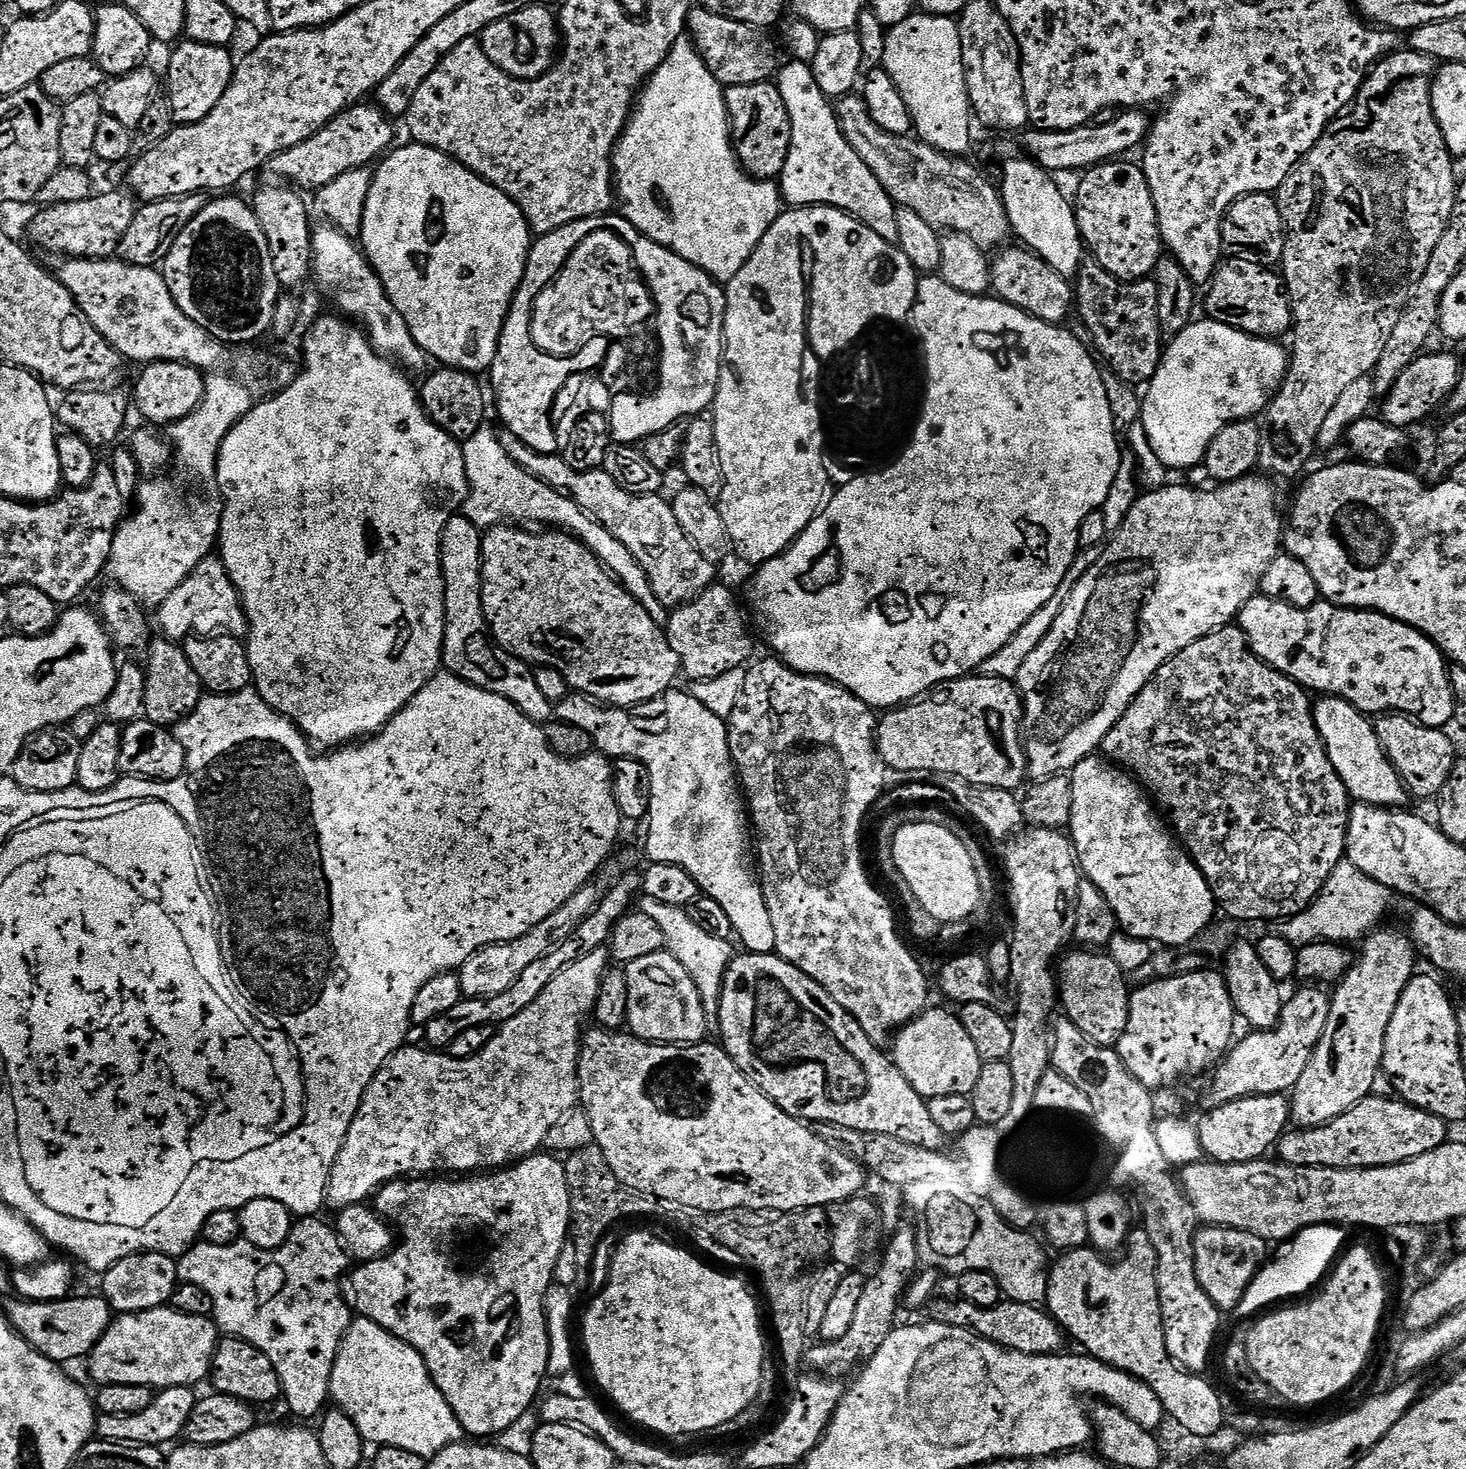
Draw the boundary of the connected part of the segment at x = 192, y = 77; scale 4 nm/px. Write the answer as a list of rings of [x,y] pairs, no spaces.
[[[180,42],[175,48],[176,53],[168,64],[168,100],[172,103],[170,116],[180,126],[197,124],[212,115],[214,106],[218,106],[218,102],[232,85],[232,56],[228,53],[230,51],[227,47],[218,45]]]

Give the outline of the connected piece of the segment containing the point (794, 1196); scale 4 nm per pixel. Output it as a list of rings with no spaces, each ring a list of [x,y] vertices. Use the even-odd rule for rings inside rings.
[[[599,1026],[589,1027],[582,1036],[578,1075],[580,1078],[580,1098],[582,1111],[590,1118],[592,1138],[602,1150],[604,1161],[622,1183],[636,1192],[657,1196],[659,1200],[678,1202],[682,1206],[694,1206],[703,1212],[729,1212],[739,1208],[753,1208],[759,1212],[798,1212],[805,1208],[826,1209],[829,1204],[842,1203],[852,1197],[859,1197],[865,1190],[866,1169],[852,1156],[847,1156],[841,1148],[836,1148],[823,1140],[819,1131],[812,1132],[807,1123],[786,1114],[768,1095],[748,1079],[741,1068],[733,1062],[719,1043],[708,1044],[653,1044],[629,1034],[627,1031],[609,1031]]]

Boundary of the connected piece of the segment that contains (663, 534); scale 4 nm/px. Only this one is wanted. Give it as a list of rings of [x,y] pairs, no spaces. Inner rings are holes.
[[[515,438],[509,439],[507,446],[508,453],[527,472],[578,502],[584,512],[610,530],[610,534],[614,534],[614,538],[618,538],[618,542],[622,542],[634,554],[665,609],[675,610],[717,583],[716,568],[712,565],[715,563],[684,533],[676,511],[667,499],[663,500],[663,495],[639,496],[628,492],[615,475],[611,471],[604,472],[603,467],[577,468],[571,459],[564,457],[563,460],[555,451],[528,448]]]

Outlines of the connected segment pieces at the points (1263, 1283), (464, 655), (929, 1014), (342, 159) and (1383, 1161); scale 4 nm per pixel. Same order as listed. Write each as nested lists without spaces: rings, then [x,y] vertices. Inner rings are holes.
[[[1318,1224],[1314,1227],[1308,1227],[1299,1235],[1293,1237],[1292,1244],[1295,1245],[1294,1248],[1288,1249],[1283,1259],[1278,1258],[1274,1262],[1272,1260],[1267,1263],[1256,1275],[1251,1286],[1246,1289],[1242,1302],[1236,1309],[1237,1315],[1244,1318],[1252,1315],[1252,1317],[1255,1317],[1274,1305],[1301,1297],[1298,1295],[1306,1291],[1312,1282],[1311,1274],[1324,1273],[1322,1275],[1325,1275],[1331,1265],[1337,1261],[1345,1247],[1345,1232],[1347,1231],[1339,1225]]]
[[[462,514],[454,515],[446,524],[440,543],[440,561],[444,571],[444,659],[443,667],[456,676],[461,676],[466,682],[478,686],[482,690],[490,690],[502,698],[506,698],[522,714],[532,720],[544,722],[549,719],[550,703],[545,694],[538,688],[534,671],[520,657],[512,655],[506,648],[496,643],[484,617],[484,536],[481,529],[476,527]]]
[[[929,1007],[899,1029],[894,1039],[895,1064],[916,1093],[925,1098],[950,1094],[971,1097],[974,1082],[978,1082],[982,1057],[959,1015],[951,1016],[940,1008]]]
[[[360,102],[349,107],[309,140],[304,140],[298,146],[273,156],[270,168],[278,175],[285,176],[288,179],[285,181],[291,182],[297,189],[319,190],[347,172],[353,172],[356,168],[368,168],[371,160],[379,161],[393,147],[393,121],[383,108],[379,106],[367,108],[366,105],[367,103]]]
[[[1373,1094],[1320,1128],[1289,1131],[1278,1145],[1279,1159],[1285,1164],[1297,1164],[1307,1168],[1377,1168],[1406,1162],[1410,1158],[1418,1158],[1418,1154],[1426,1154],[1442,1146],[1449,1139],[1449,1125],[1442,1117],[1416,1108],[1413,1104],[1399,1098],[1391,1099],[1387,1100],[1384,1096]]]

